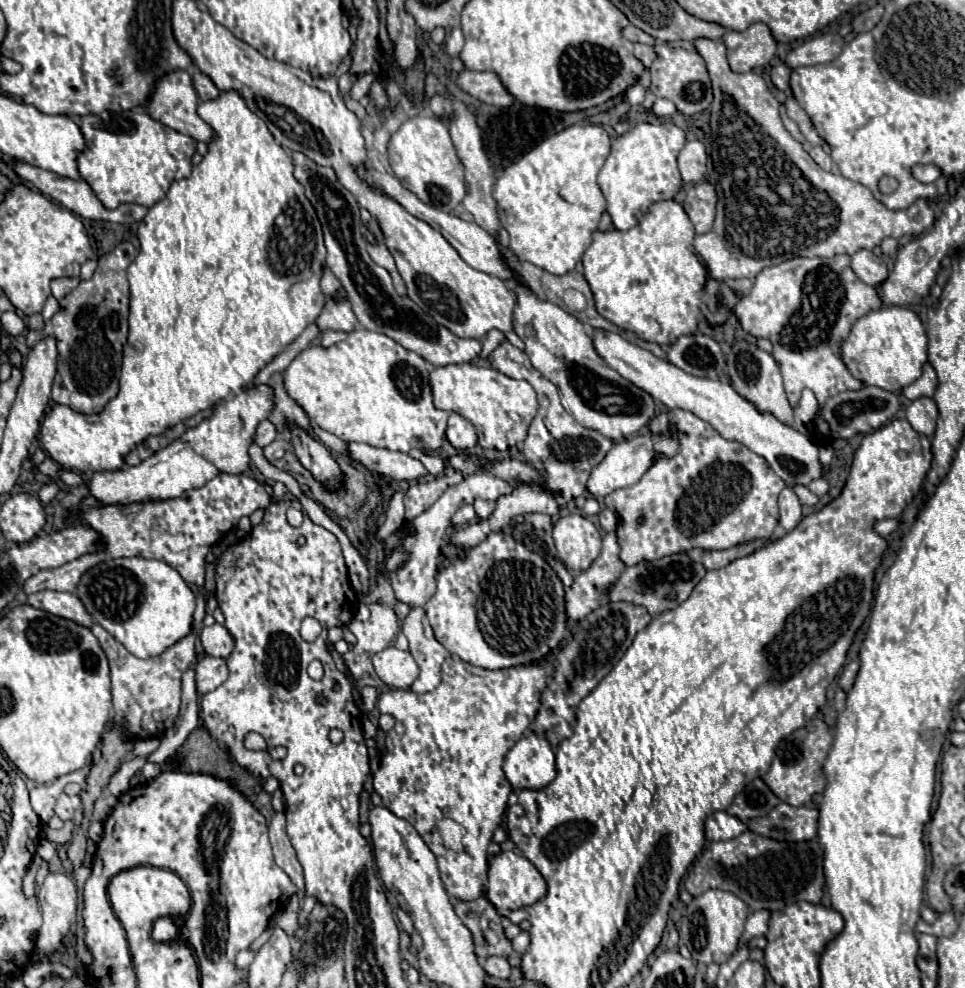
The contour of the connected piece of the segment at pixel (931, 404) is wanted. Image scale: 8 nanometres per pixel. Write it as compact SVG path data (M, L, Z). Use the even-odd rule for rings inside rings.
M918 398L918 400L910 402L910 406L906 408L906 418L916 432L932 438L936 432L938 406L932 398Z

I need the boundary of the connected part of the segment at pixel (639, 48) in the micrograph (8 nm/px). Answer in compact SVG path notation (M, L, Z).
M634 44L634 54L638 60L642 60L642 64L648 68L652 64L652 60L656 58L654 54L654 48L648 46L648 44Z

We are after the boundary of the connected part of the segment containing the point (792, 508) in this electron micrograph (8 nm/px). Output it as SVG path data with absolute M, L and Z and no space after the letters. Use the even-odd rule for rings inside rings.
M786 486L780 492L778 504L780 504L780 526L786 532L792 532L792 528L796 528L796 524L800 524L800 520L804 518L802 504L800 504L800 500L798 500L792 486Z

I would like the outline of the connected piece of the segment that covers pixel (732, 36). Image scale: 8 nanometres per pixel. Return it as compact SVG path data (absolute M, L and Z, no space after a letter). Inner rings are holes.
M762 22L748 26L744 32L728 30L722 42L734 72L750 72L752 68L766 66L776 54L776 38Z

